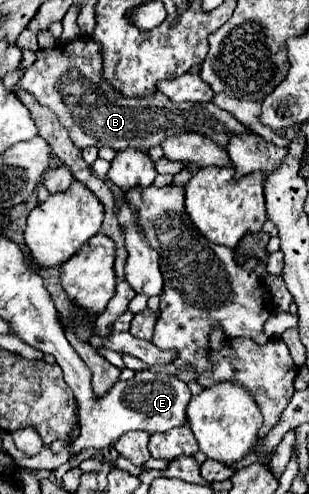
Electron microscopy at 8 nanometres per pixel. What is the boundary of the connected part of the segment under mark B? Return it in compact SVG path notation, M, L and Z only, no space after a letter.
M88 36L70 44L58 44L52 50L38 50L36 62L24 72L18 88L30 92L40 106L50 108L78 148L108 146L116 152L126 148L148 152L174 134L196 132L226 150L232 134L252 134L248 126L240 124L230 112L212 102L174 104L162 92L148 98L122 98L110 84L104 82L100 46Z

